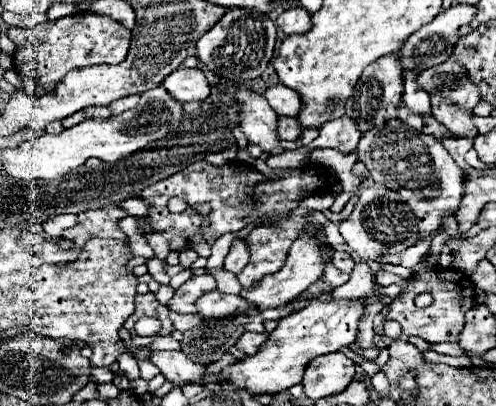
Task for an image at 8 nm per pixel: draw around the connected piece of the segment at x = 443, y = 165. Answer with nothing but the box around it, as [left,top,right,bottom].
[357,119,465,241]

